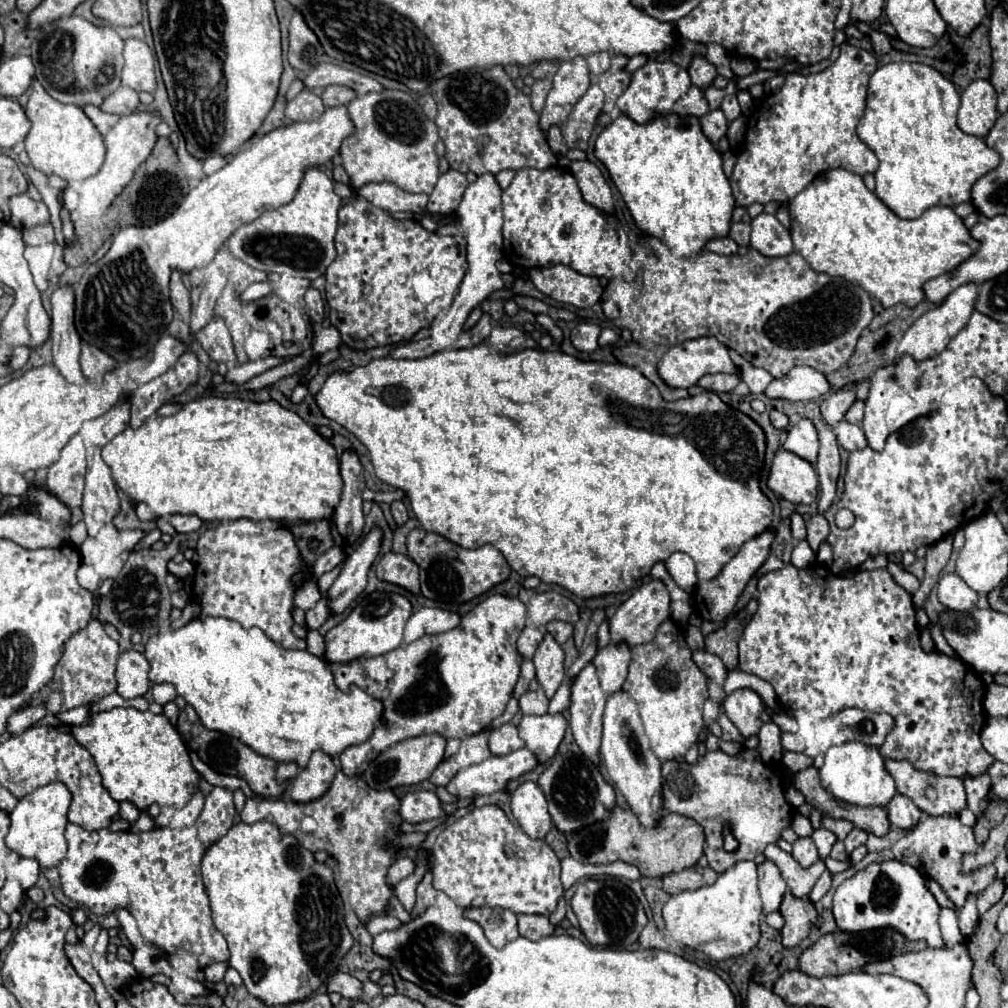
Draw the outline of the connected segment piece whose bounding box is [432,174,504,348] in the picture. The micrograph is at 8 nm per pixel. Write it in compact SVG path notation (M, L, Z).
M484 174L466 188L464 200L458 206L460 232L468 240L468 252L466 252L468 270L466 270L464 280L460 282L458 294L454 298L450 310L446 312L444 318L438 318L432 324L432 338L444 348L454 346L454 342L462 334L462 328L464 328L464 322L466 322L470 310L480 306L490 294L504 288L504 280L496 268L496 262L498 262L500 252L502 252L502 202L500 202L500 194L502 194L502 190L494 182L494 176Z

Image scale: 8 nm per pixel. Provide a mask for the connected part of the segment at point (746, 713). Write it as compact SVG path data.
M736 690L728 694L722 702L724 714L730 718L730 722L740 730L742 738L756 734L764 722L770 722L768 710L760 696L752 690Z

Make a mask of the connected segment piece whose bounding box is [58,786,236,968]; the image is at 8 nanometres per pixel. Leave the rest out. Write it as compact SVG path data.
M216 786L206 796L198 820L184 830L156 826L148 832L112 832L108 828L88 832L70 822L66 826L68 854L58 864L62 890L94 914L110 914L126 908L136 918L148 942L180 958L190 968L204 968L212 962L228 960L226 940L212 922L200 860L206 848L230 830L234 814L232 790Z

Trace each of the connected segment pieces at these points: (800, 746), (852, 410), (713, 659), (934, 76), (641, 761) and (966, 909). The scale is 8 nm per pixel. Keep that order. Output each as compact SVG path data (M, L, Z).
M782 732L782 748L784 750L794 750L794 752L802 752L804 750L804 742L798 734L790 734L790 732Z
M856 400L850 408L848 408L848 412L846 412L846 416L844 416L848 422L854 422L854 424L860 424L862 422L862 418L864 418L864 402L862 400Z
M696 648L692 650L692 660L698 664L698 668L708 676L714 678L718 684L724 682L726 678L726 668L722 664L722 660L710 652L706 652L704 648Z
M890 62L880 66L866 92L866 110L858 122L858 138L866 142L878 156L876 196L900 218L918 218L930 206L956 206L970 200L972 184L986 172L998 166L1000 156L988 148L978 136L968 136L958 128L956 115L960 108L960 94L954 84L936 68L918 62Z
M618 690L608 696L604 708L604 730L600 744L600 758L608 770L608 776L616 788L624 794L630 808L638 814L642 826L654 826L656 818L662 812L662 778L660 778L660 760L650 752L648 736L642 728L638 706L624 690Z
M966 896L966 904L962 906L962 912L960 912L960 918L958 918L960 930L962 930L964 936L970 936L976 930L976 924L978 924L978 918L980 918L978 910L974 908L974 900L976 900L976 896Z

